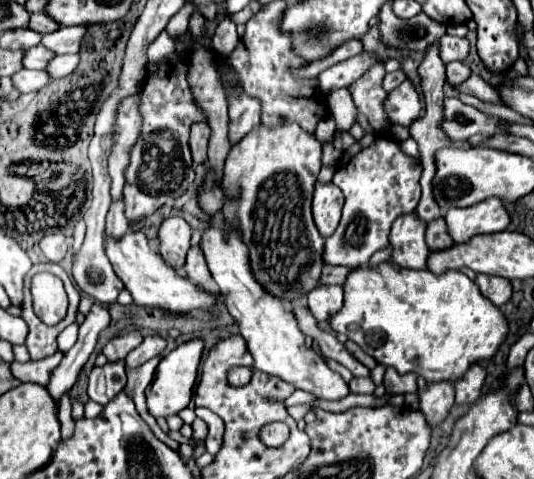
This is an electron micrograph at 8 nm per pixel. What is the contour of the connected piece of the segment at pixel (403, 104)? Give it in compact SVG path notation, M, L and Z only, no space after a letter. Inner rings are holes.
M404 81L400 87L388 93L384 101L384 111L392 125L410 125L422 109L422 101L418 91L410 81Z

